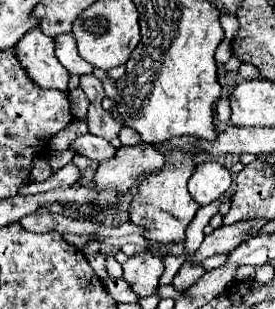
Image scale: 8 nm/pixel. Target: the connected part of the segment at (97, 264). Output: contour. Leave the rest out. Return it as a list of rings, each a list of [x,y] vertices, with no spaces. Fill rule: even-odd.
[[[98,251],[98,253],[94,253],[94,255],[88,255],[86,259],[88,259],[88,263],[92,265],[92,269],[94,269],[94,273],[98,275],[98,277],[104,277],[104,265],[106,265],[106,253],[104,251]]]

